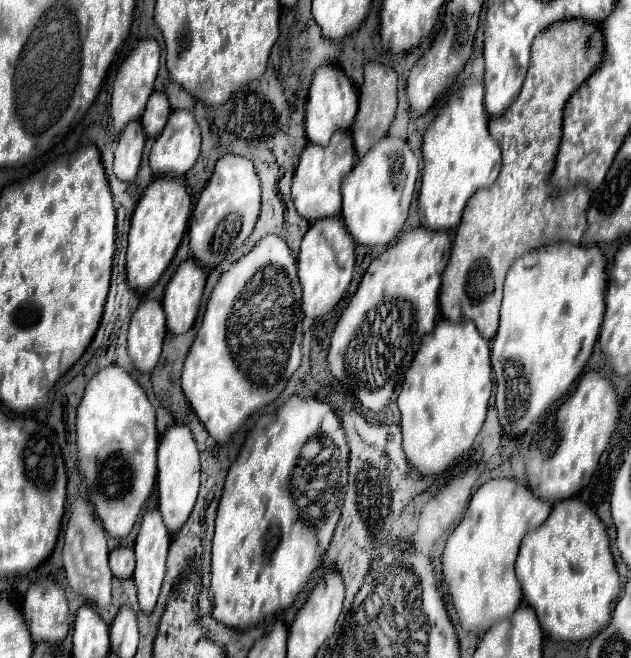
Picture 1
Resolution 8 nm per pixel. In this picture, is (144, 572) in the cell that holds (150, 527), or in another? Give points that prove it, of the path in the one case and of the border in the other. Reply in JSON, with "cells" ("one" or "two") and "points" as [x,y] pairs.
{"cells":"one","points":[[143,571]]}

